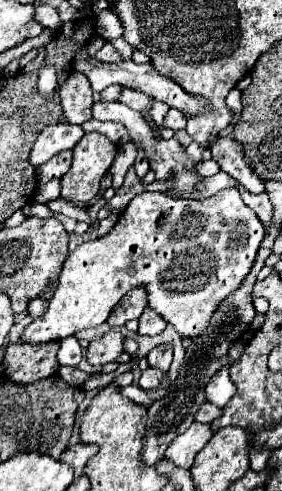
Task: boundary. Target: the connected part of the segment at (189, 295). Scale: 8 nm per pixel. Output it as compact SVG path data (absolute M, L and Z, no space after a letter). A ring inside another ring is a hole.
M235 187L203 201L141 193L127 205L107 235L69 253L57 291L47 301L47 313L33 319L23 339L27 343L61 341L81 329L97 327L107 321L119 299L139 285L147 291L149 307L171 323L181 337L197 337L219 301L237 289L251 271L261 241L263 223L243 203Z

